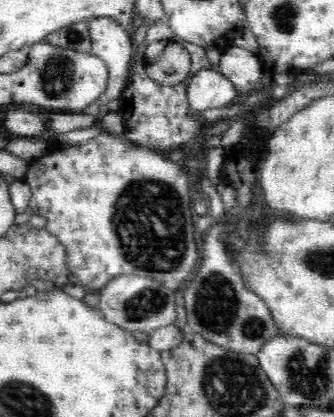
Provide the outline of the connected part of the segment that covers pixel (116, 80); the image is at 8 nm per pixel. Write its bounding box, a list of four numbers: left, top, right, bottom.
[81,17,134,116]

